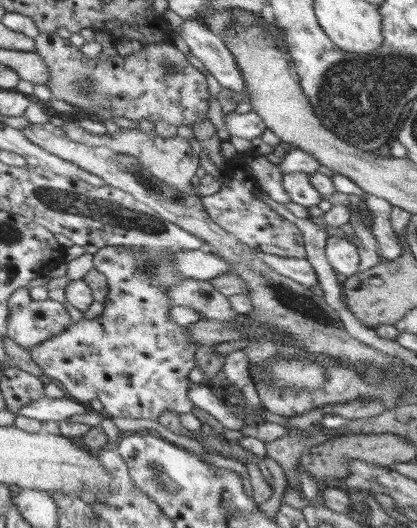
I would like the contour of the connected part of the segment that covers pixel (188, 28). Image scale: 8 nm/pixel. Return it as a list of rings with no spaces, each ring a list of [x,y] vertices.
[[[200,18],[184,20],[180,33],[190,51],[204,63],[204,67],[214,75],[218,83],[224,89],[244,95],[244,101],[250,103],[250,97],[244,87],[238,65],[234,61],[234,55],[224,45],[223,39],[214,34],[210,26]]]

